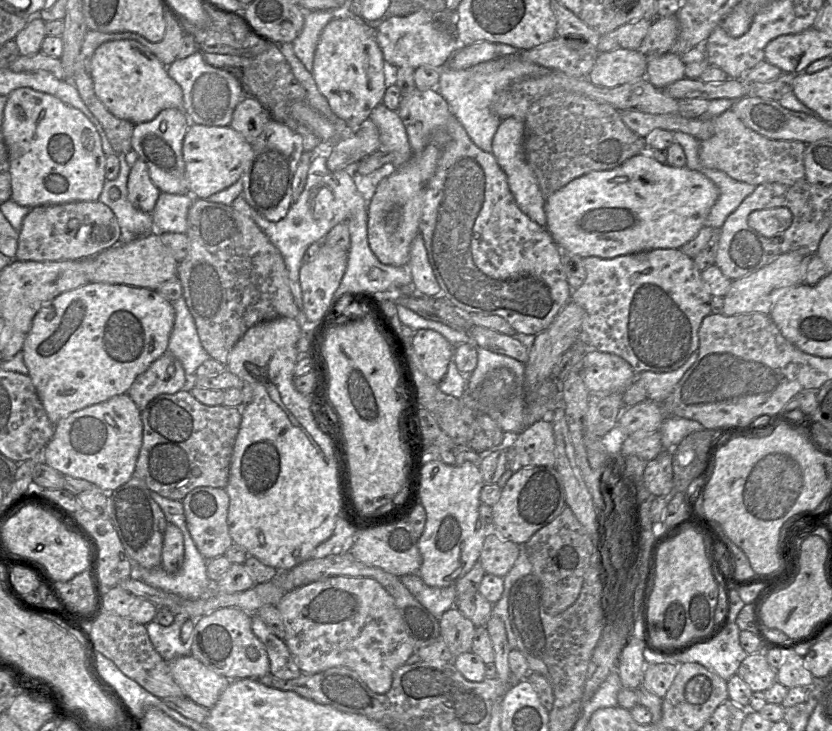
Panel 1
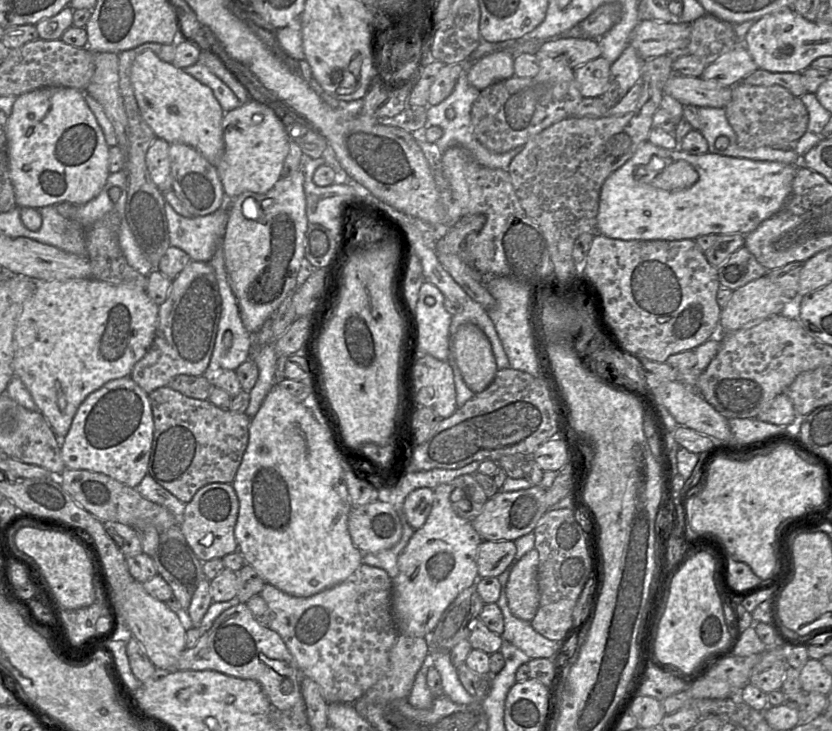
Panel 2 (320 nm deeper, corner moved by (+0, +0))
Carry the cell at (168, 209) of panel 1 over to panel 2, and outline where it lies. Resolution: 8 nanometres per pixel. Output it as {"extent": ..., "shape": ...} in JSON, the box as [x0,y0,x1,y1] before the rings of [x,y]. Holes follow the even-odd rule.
{"extent":[164,202,229,262],"shape":[[[165,202],[164,208],[170,245],[186,252],[192,261],[209,262],[225,235],[229,219],[229,209],[219,208],[212,214],[186,218],[177,214],[168,202]]]}

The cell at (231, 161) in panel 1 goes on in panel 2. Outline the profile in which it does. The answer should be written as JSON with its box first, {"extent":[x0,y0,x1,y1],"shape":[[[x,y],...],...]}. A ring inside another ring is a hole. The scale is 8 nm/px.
{"extent":[215,99,289,198],"shape":[[[250,99],[228,111],[222,119],[224,152],[215,167],[227,197],[236,198],[243,192],[267,193],[282,177],[285,158],[289,152],[289,136],[281,120],[267,105]]]}

